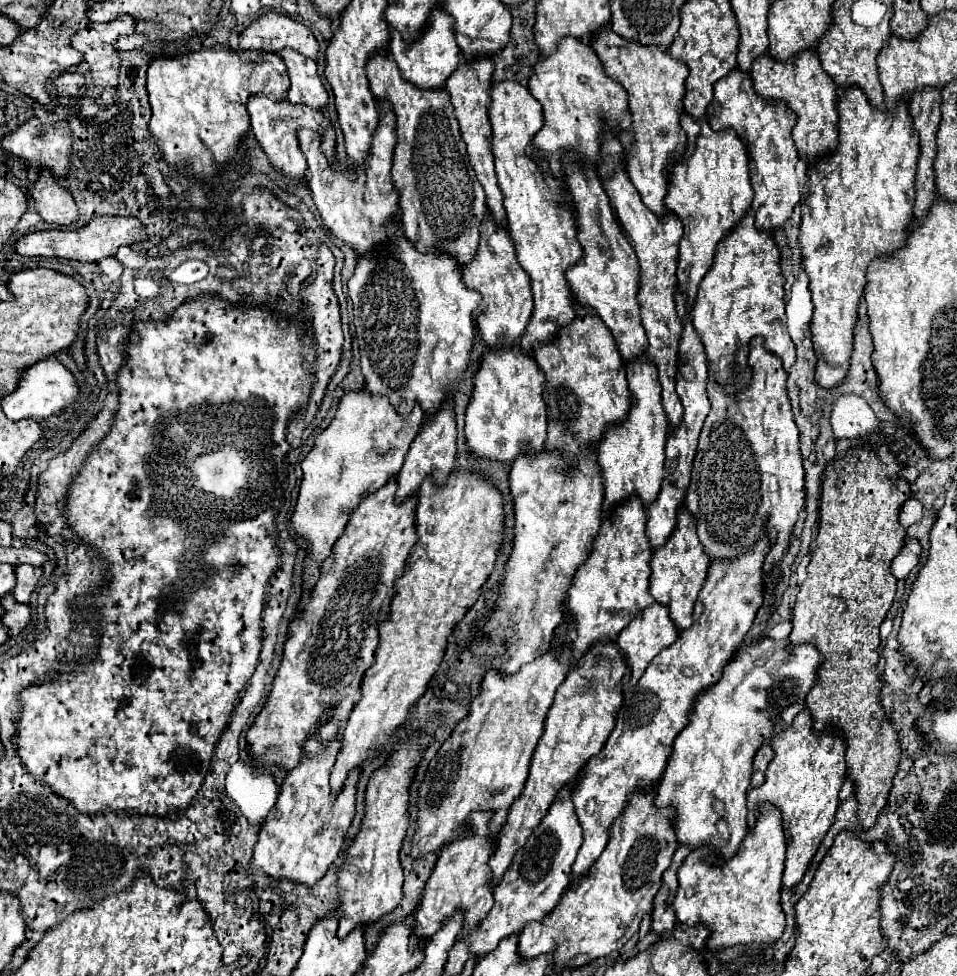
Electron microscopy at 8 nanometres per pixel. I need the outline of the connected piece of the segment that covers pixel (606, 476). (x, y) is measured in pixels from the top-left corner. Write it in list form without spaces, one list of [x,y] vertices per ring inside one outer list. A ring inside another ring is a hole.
[[[646,356],[626,364],[628,388],[632,398],[632,408],[626,424],[616,424],[598,444],[598,464],[604,482],[604,504],[602,510],[608,512],[614,504],[624,502],[632,494],[638,494],[644,510],[658,498],[664,480],[664,444],[666,444],[666,416],[660,402],[660,384],[656,378],[656,368]]]

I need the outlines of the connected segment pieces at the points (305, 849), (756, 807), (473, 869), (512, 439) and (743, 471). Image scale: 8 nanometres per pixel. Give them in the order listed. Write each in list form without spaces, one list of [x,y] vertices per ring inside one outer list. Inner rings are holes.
[[[318,736],[306,740],[308,744],[302,746],[306,756],[298,768],[290,770],[284,778],[280,796],[276,800],[274,810],[270,810],[260,836],[258,844],[254,846],[254,856],[250,862],[252,872],[262,872],[274,880],[290,880],[296,884],[314,886],[318,880],[324,878],[332,862],[338,858],[344,836],[348,826],[354,818],[354,800],[356,800],[356,784],[358,784],[358,770],[354,770],[340,796],[332,798],[328,776],[336,762],[336,752],[340,748],[340,740],[334,740],[330,748],[322,748]]]
[[[802,710],[786,730],[770,738],[774,760],[768,764],[766,782],[748,792],[748,830],[754,828],[762,804],[772,804],[782,812],[782,828],[788,844],[782,888],[796,886],[804,876],[824,834],[834,822],[834,814],[838,808],[838,792],[844,784],[846,748],[842,736],[838,736],[834,730],[812,734],[810,726],[810,714],[808,710]]]
[[[474,812],[470,816],[470,824],[478,828],[478,836],[468,836],[466,840],[456,840],[450,844],[450,848],[444,848],[438,856],[438,862],[434,866],[434,872],[430,880],[426,882],[422,900],[414,912],[414,932],[410,936],[410,950],[418,950],[432,934],[436,934],[456,912],[464,914],[464,926],[462,936],[468,936],[478,930],[480,922],[486,918],[486,914],[492,908],[492,892],[490,892],[490,866],[488,858],[494,850],[494,844],[486,844],[482,840],[482,828],[486,828],[486,812]]]
[[[518,346],[504,348],[502,352],[488,350],[482,358],[482,364],[474,376],[474,390],[470,404],[466,408],[466,446],[474,460],[488,460],[488,462],[514,462],[520,454],[538,454],[544,448],[546,440],[546,404],[542,398],[544,392],[544,372],[534,364],[534,358],[522,356]]]
[[[752,338],[748,364],[752,366],[752,380],[746,390],[738,392],[736,398],[726,396],[726,392],[714,380],[708,380],[708,398],[712,410],[706,416],[704,428],[700,432],[692,482],[688,486],[684,506],[696,518],[698,538],[710,560],[734,560],[740,554],[752,552],[758,538],[766,534],[770,538],[770,552],[764,560],[764,582],[768,582],[774,574],[774,566],[790,548],[794,524],[804,508],[804,468],[798,450],[798,428],[794,424],[786,394],[786,372],[782,362],[778,356],[762,348],[762,338]]]

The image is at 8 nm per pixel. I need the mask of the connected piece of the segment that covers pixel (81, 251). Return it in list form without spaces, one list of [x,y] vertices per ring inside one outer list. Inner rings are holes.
[[[98,216],[78,230],[30,232],[16,242],[16,252],[22,256],[44,256],[44,258],[58,256],[58,258],[80,260],[80,262],[98,262],[102,258],[114,256],[120,246],[132,246],[144,240],[148,240],[148,234],[140,220],[128,216]]]

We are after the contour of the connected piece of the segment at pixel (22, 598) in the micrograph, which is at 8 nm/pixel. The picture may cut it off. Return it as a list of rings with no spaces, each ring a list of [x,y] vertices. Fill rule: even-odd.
[[[22,564],[16,568],[16,576],[18,576],[18,584],[16,584],[12,596],[22,604],[30,604],[30,596],[42,578],[42,568]]]

